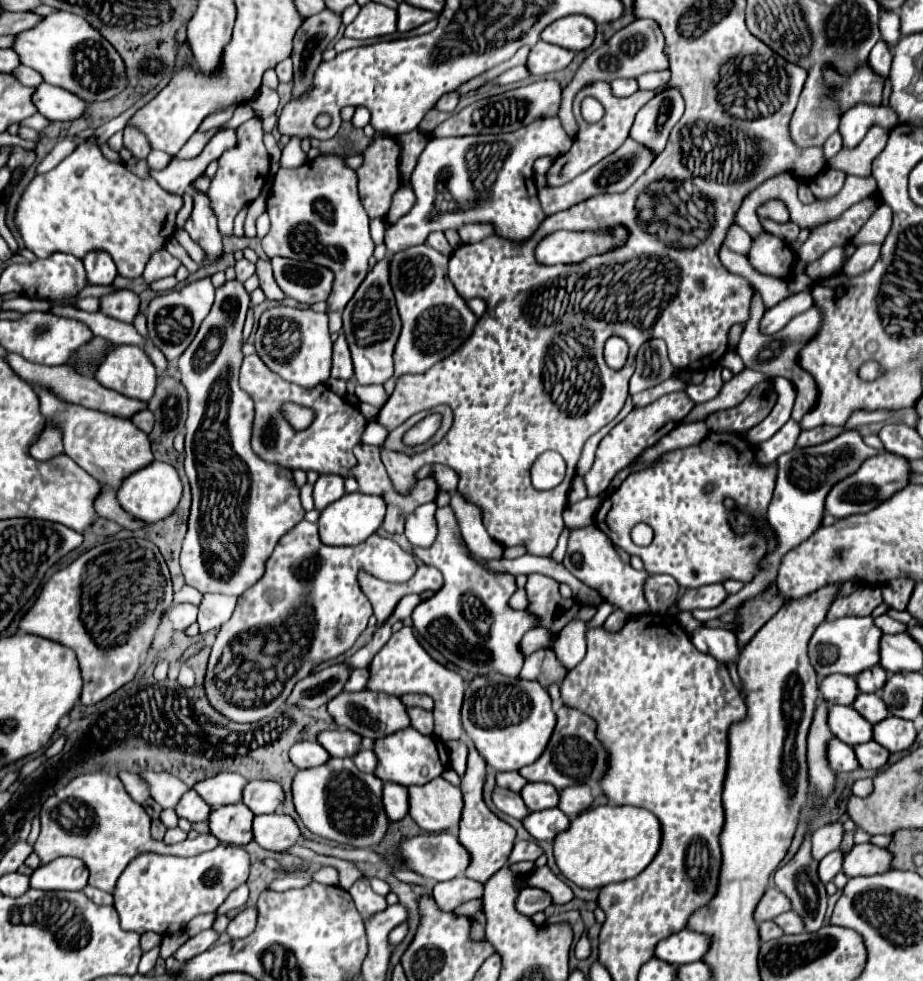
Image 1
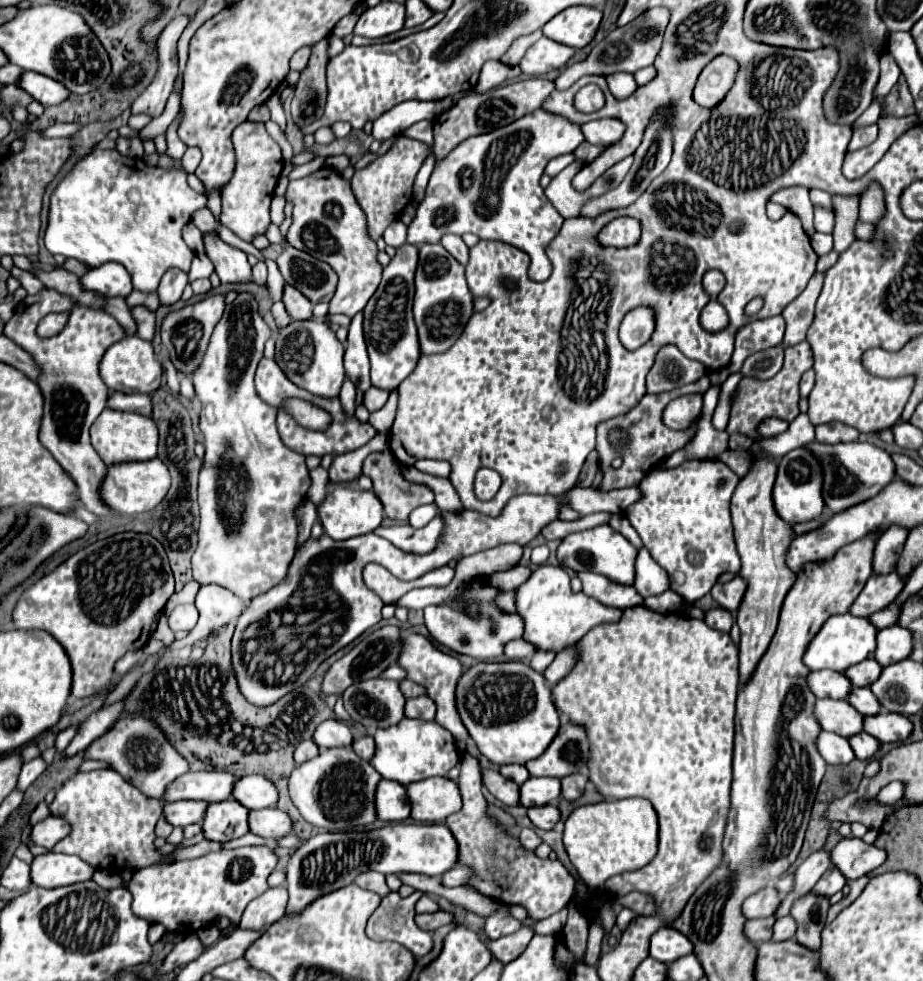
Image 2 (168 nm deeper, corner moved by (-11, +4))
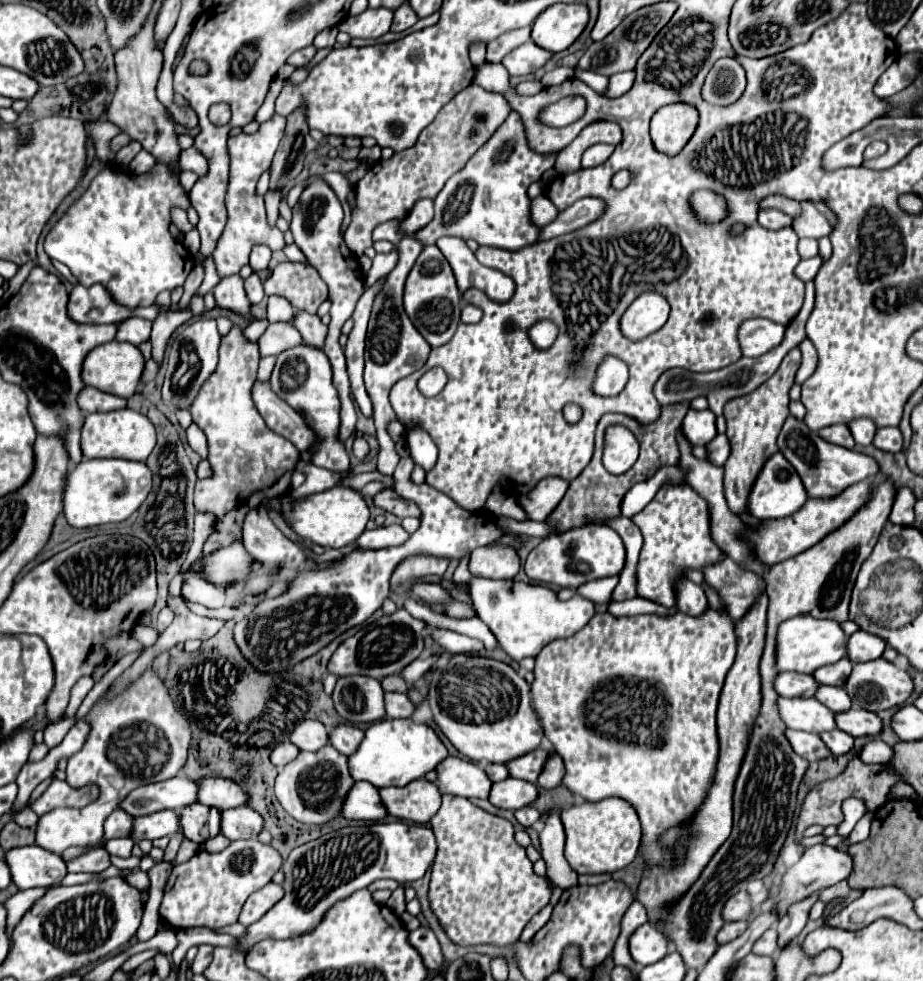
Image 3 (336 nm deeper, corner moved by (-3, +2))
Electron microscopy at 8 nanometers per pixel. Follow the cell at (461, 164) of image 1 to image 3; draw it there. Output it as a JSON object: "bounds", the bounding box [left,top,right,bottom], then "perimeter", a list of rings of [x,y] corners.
{"bounds":[416,113,556,249],"perimeter":[[[510,113],[500,129],[490,137],[470,163],[444,185],[434,199],[434,219],[416,233],[426,245],[436,243],[442,235],[458,235],[474,239],[486,247],[522,249],[538,241],[538,227],[530,225],[530,199],[526,195],[530,183],[538,181],[546,169],[554,167],[556,155],[540,155],[530,151],[524,125],[516,113]]]}

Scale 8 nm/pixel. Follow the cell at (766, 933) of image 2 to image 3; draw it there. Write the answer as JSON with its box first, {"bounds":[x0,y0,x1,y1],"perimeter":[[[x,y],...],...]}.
{"bounds":[716,921,746,945],"perimeter":[[[736,921],[736,923],[724,923],[722,929],[716,933],[716,941],[722,945],[722,943],[728,943],[732,941],[734,937],[738,937],[740,933],[746,931],[746,923],[744,921]]]}

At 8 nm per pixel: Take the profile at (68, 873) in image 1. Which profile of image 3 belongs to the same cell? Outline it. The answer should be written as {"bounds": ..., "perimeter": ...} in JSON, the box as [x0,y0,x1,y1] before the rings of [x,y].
{"bounds":[6,845,66,889],"perimeter":[[[38,845],[14,847],[6,851],[6,865],[12,875],[12,883],[18,889],[50,887],[64,879],[66,865],[60,855],[54,855]]]}

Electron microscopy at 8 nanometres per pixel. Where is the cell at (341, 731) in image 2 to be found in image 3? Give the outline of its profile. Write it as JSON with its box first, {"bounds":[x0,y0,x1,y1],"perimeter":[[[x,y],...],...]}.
{"bounds":[290,721,328,751],"perimeter":[[[302,721],[290,733],[290,741],[302,751],[318,751],[328,743],[328,731],[320,721]]]}

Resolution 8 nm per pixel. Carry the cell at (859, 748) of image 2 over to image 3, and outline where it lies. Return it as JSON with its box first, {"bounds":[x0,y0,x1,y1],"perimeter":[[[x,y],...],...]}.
{"bounds":[820,729,854,755],"perimeter":[[[832,729],[826,733],[820,733],[820,739],[826,743],[826,747],[834,755],[844,755],[854,747],[854,739],[848,733],[842,733],[840,729]]]}

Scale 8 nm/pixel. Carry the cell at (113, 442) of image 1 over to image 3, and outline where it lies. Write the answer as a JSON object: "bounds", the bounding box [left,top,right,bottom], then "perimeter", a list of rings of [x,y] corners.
{"bounds":[80,407,156,461],"perimeter":[[[128,407],[110,411],[110,413],[90,413],[82,427],[80,447],[84,459],[98,459],[98,457],[116,457],[128,461],[146,461],[156,445],[156,431],[154,425],[146,419],[146,415],[136,413]]]}

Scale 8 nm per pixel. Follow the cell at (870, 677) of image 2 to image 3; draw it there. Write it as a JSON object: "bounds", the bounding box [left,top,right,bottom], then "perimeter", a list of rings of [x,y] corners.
{"bounds":[812,657,852,685],"perimeter":[[[844,657],[832,665],[824,665],[816,669],[812,675],[822,685],[842,685],[842,681],[846,681],[846,677],[850,675],[850,669],[852,669],[852,663]]]}

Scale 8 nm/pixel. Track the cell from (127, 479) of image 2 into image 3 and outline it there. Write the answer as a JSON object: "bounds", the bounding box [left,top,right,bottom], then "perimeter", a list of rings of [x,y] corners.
{"bounds":[62,459,152,527],"perimeter":[[[84,459],[70,467],[64,481],[62,503],[64,517],[70,527],[98,527],[106,523],[120,523],[128,519],[150,493],[152,477],[144,463],[124,459]]]}

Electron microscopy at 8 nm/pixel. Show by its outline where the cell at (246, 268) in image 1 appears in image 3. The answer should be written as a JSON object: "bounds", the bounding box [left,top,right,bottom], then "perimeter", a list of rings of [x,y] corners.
{"bounds":[244,273,264,305],"perimeter":[[[252,273],[252,275],[244,281],[244,289],[246,289],[246,295],[248,295],[248,299],[250,299],[252,305],[256,305],[256,303],[262,301],[262,297],[264,297],[264,287],[262,287],[262,281],[260,281],[260,277],[258,277],[256,273]]]}

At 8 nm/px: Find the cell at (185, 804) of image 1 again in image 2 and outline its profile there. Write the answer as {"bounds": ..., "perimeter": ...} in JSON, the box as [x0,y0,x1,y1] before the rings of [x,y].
{"bounds":[164,801,206,827],"perimeter":[[[174,801],[164,805],[166,819],[176,827],[186,827],[190,823],[202,823],[202,815],[206,815],[206,803],[204,801]]]}

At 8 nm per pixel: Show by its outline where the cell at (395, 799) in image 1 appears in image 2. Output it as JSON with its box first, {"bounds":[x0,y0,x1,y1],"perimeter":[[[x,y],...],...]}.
{"bounds":[376,779,410,821],"perimeter":[[[388,779],[378,783],[378,797],[376,797],[378,817],[384,821],[404,821],[410,817],[410,799],[406,787]]]}

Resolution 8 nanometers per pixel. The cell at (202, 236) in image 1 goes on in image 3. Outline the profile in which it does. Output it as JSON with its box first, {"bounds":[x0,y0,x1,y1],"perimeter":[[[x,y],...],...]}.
{"bounds":[214,275,256,321],"perimeter":[[[240,275],[234,277],[226,277],[222,279],[216,287],[214,287],[214,297],[216,297],[216,305],[220,309],[230,309],[250,321],[254,321],[256,317],[250,311],[250,301],[246,297],[244,291],[244,281],[240,279]]]}

